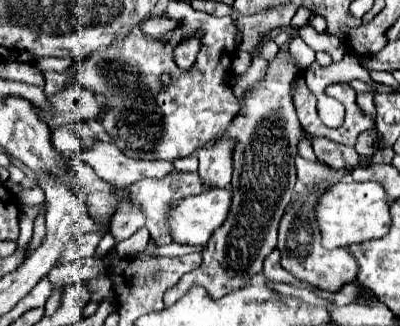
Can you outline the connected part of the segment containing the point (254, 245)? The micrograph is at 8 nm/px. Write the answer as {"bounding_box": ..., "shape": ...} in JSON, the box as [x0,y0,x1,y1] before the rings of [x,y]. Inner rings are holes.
{"bounding_box":[163,45,305,307],"shape":[[[287,45],[279,47],[279,53],[267,65],[265,77],[253,89],[247,89],[241,99],[241,111],[233,117],[233,125],[229,125],[221,135],[235,141],[231,179],[233,207],[229,209],[229,217],[221,229],[217,229],[209,239],[209,245],[203,249],[201,267],[186,273],[175,286],[165,291],[163,301],[167,307],[183,297],[183,293],[193,285],[203,285],[209,297],[221,299],[225,293],[239,289],[249,283],[253,275],[261,273],[263,259],[275,249],[279,221],[293,197],[297,145],[305,137],[291,103],[289,85],[295,75],[297,67]]]}

